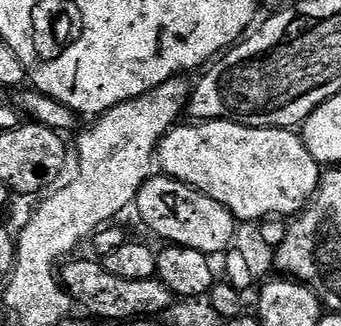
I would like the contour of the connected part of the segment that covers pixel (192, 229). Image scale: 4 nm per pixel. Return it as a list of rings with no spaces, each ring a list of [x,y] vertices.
[[[153,175],[145,181],[136,196],[135,209],[137,215],[148,224],[149,231],[169,245],[194,247],[194,251],[220,255],[235,239],[238,222],[229,209],[210,199],[210,195],[167,175]]]

